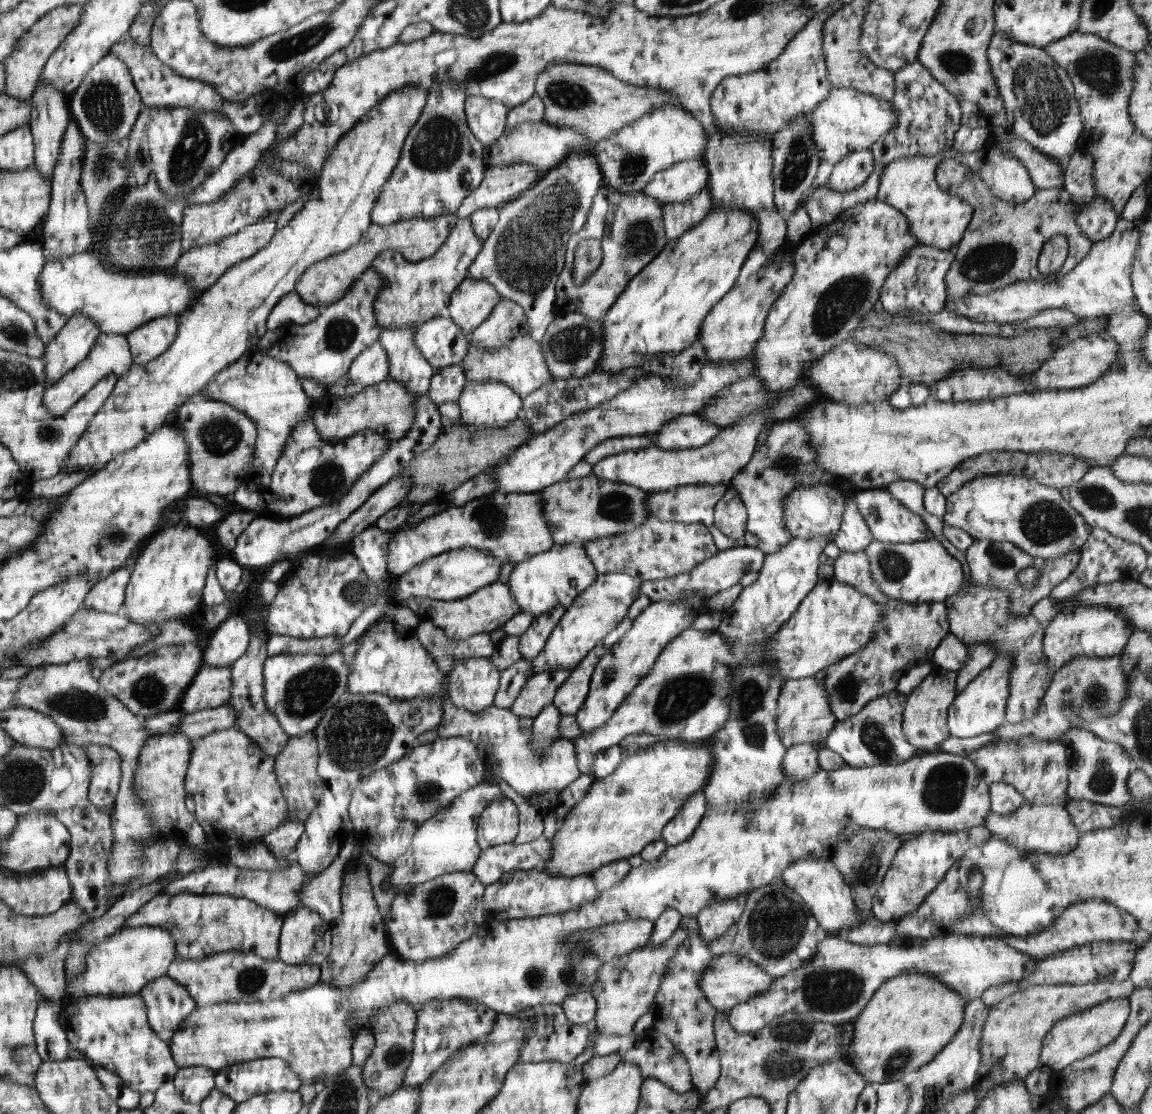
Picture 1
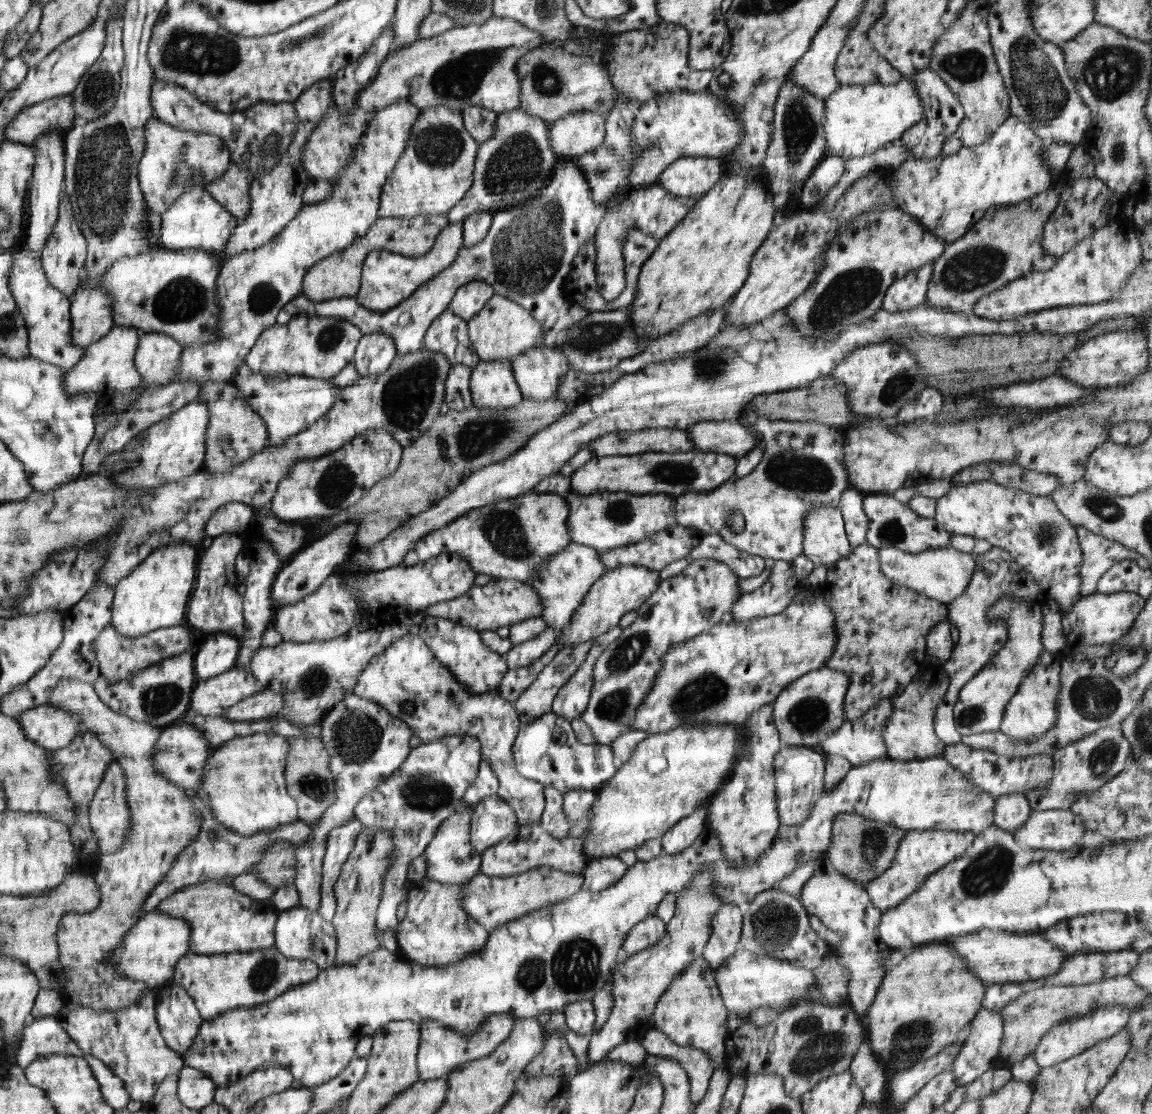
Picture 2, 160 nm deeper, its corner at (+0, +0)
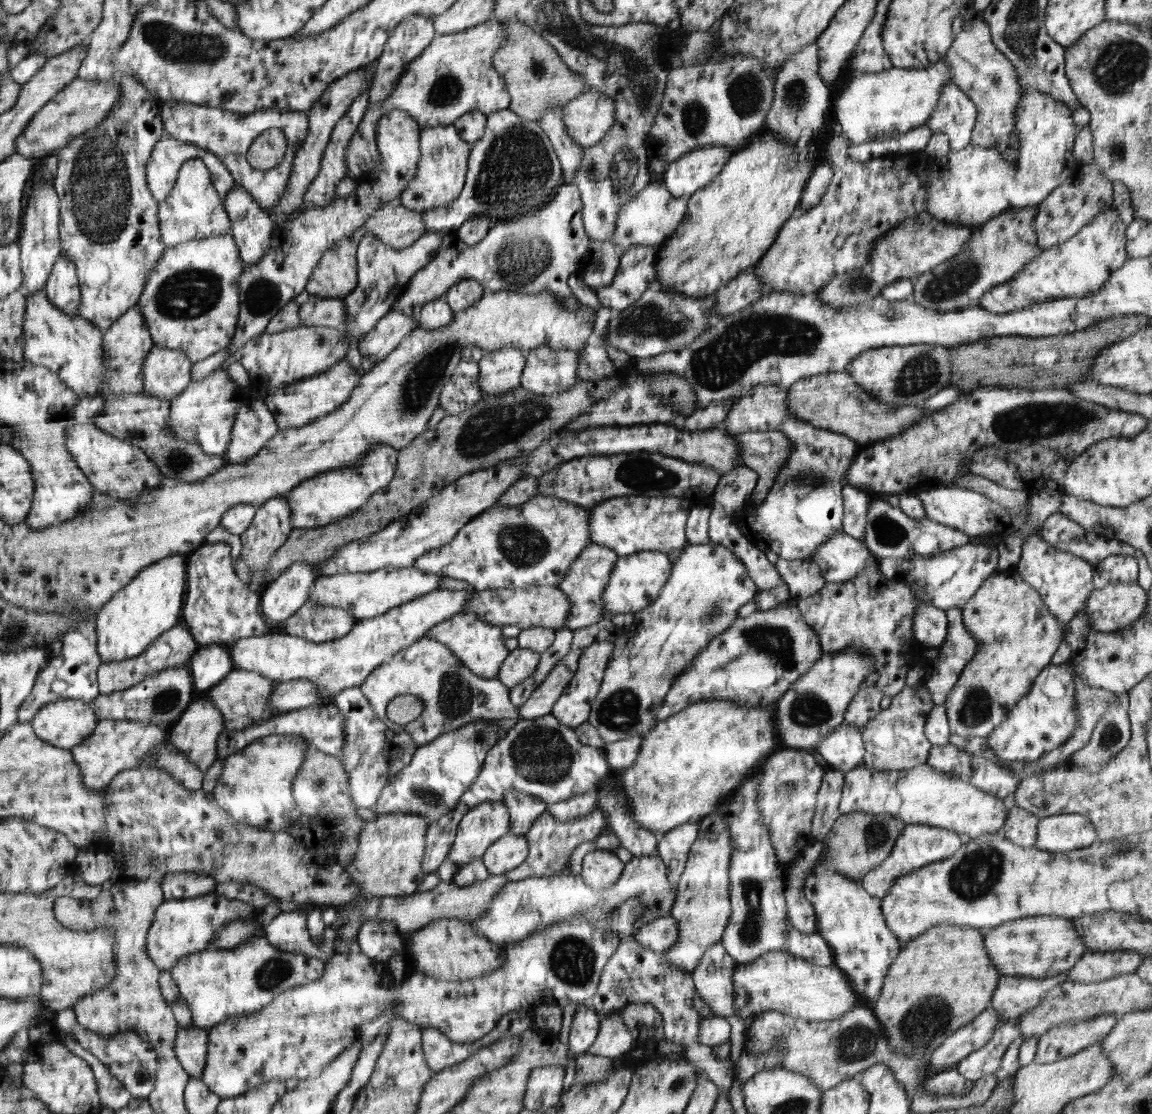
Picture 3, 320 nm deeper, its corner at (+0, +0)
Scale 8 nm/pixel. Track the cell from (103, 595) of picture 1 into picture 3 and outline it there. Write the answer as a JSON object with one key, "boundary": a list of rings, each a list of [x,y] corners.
{"boundary":[[[92,611],[88,618],[78,622],[74,628],[63,635],[60,655],[51,656],[47,661],[46,667],[34,680],[29,696],[19,708],[17,715],[19,723],[29,723],[39,707],[47,704],[61,701],[61,699],[81,700],[88,704],[99,694],[96,670],[101,662],[95,652],[94,616],[95,611]]]}

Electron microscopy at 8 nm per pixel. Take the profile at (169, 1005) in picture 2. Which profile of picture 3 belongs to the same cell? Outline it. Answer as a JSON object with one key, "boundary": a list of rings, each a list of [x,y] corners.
{"boundary":[[[179,1026],[174,1040],[174,1053],[182,1069],[193,1078],[201,1078],[206,1066],[206,1031],[203,1028]]]}

